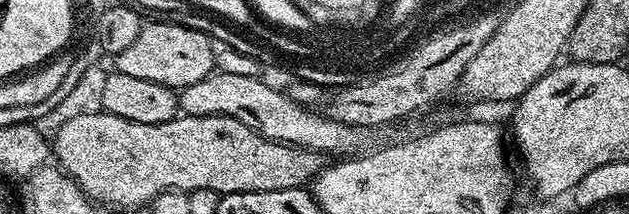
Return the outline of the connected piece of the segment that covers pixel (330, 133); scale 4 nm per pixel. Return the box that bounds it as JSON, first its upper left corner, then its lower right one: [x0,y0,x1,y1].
[178,72,367,156]

